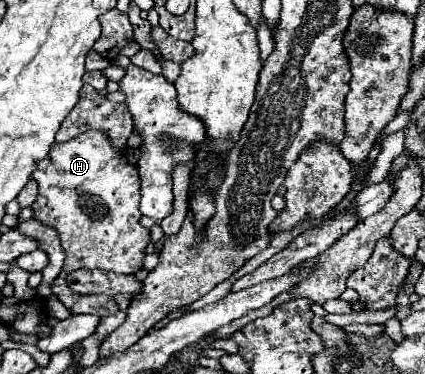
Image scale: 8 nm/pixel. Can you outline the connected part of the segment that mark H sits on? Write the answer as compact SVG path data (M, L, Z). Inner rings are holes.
M88 130L68 142L54 142L50 154L38 162L38 170L34 170L32 176L38 182L38 198L32 204L34 216L36 220L58 230L62 248L66 252L64 268L52 284L54 296L72 314L116 314L118 304L114 298L76 294L66 284L66 276L81 268L102 269L118 274L136 274L142 268L142 260L146 256L144 248L150 242L150 230L142 228L138 222L142 216L138 210L138 168L128 162L124 152L118 152L112 146L104 132L100 134L100 130Z

